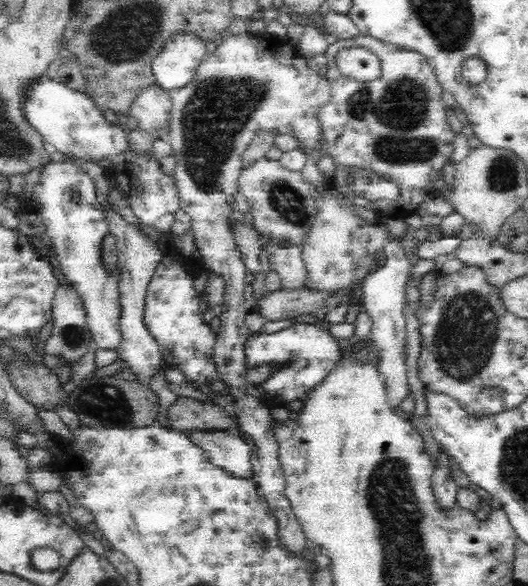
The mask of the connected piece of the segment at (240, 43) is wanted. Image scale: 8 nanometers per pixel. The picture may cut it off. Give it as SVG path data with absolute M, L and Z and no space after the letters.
M246 32L225 37L221 45L207 55L205 61L197 67L195 78L186 87L174 91L171 97L173 105L171 105L170 129L166 139L172 145L171 154L176 159L175 169L171 174L180 199L180 210L191 218L194 242L202 264L221 274L224 279L224 296L221 313L219 313L220 330L213 347L213 360L219 368L221 381L228 387L226 390L236 401L233 408L237 412L241 430L248 434L255 442L255 447L259 448L255 449L257 471L252 480L256 482L258 492L273 508L273 513L277 518L277 528L280 529L281 541L294 553L302 553L308 542L290 502L286 499L286 480L278 459L279 445L272 431L270 408L261 399L253 398L246 393L247 369L244 345L252 333L245 325L245 317L247 313L250 313L250 308L243 296L246 286L245 277L247 277L245 273L248 269L241 259L241 250L237 246L236 235L232 229L233 215L231 213L238 209L235 204L238 177L243 167L244 153L252 142L255 132L261 129L273 132L275 135L289 134L298 137L305 146L305 149L301 151L313 153L313 149L319 147L319 139L324 138L317 121L317 112L329 100L330 86L324 76L315 73L307 66L305 58L297 53L297 46L288 40L273 39L267 33Z

